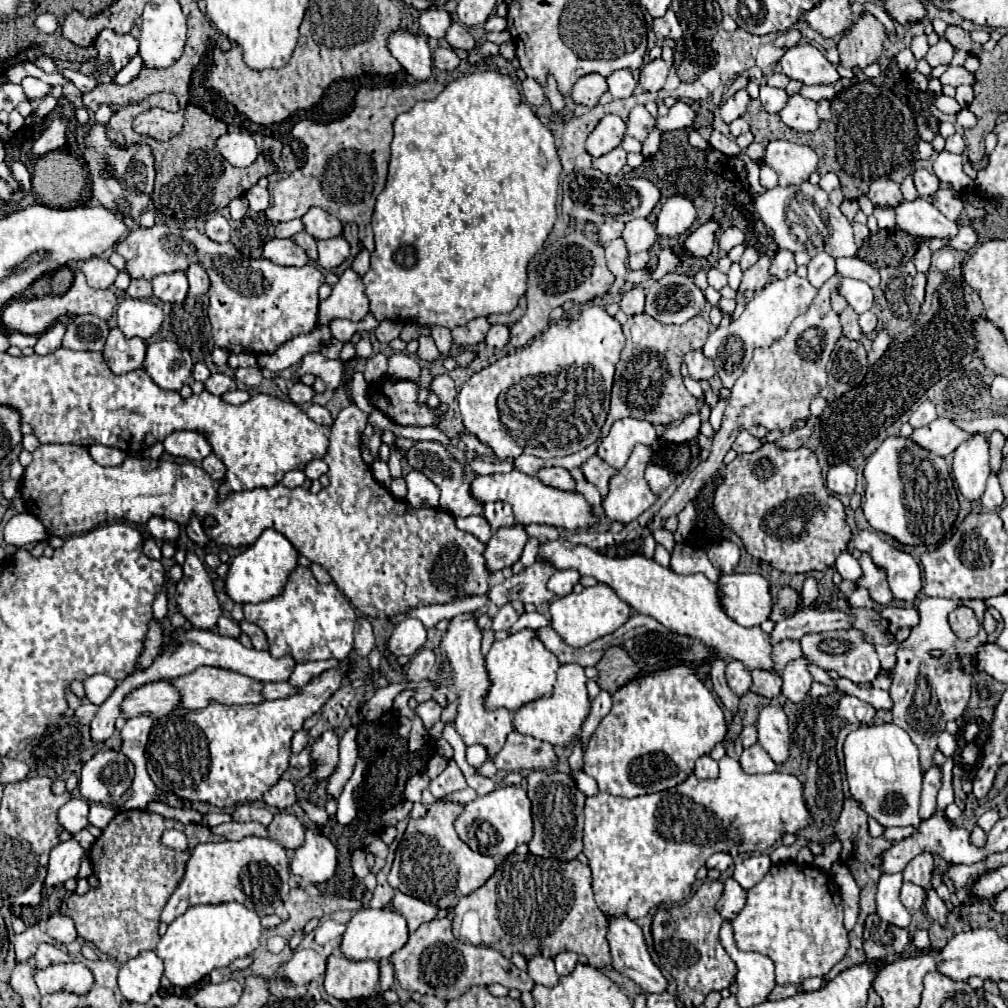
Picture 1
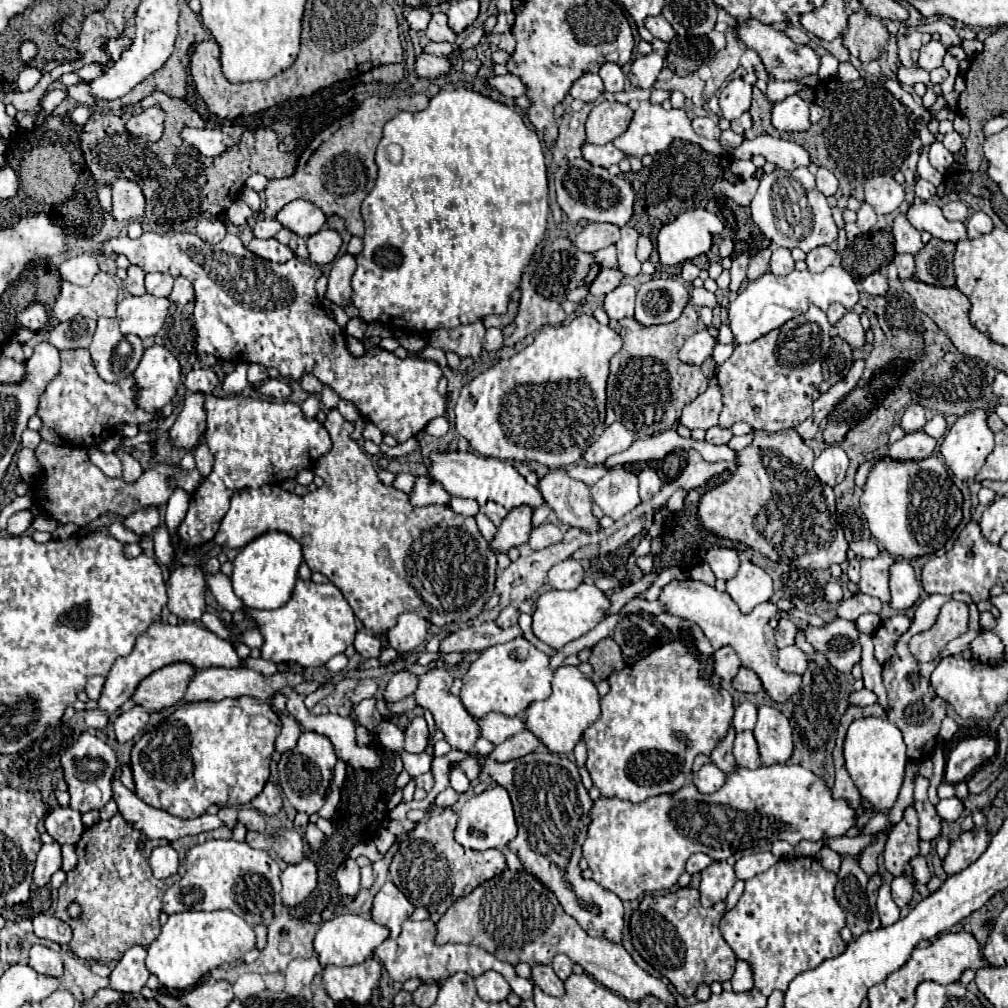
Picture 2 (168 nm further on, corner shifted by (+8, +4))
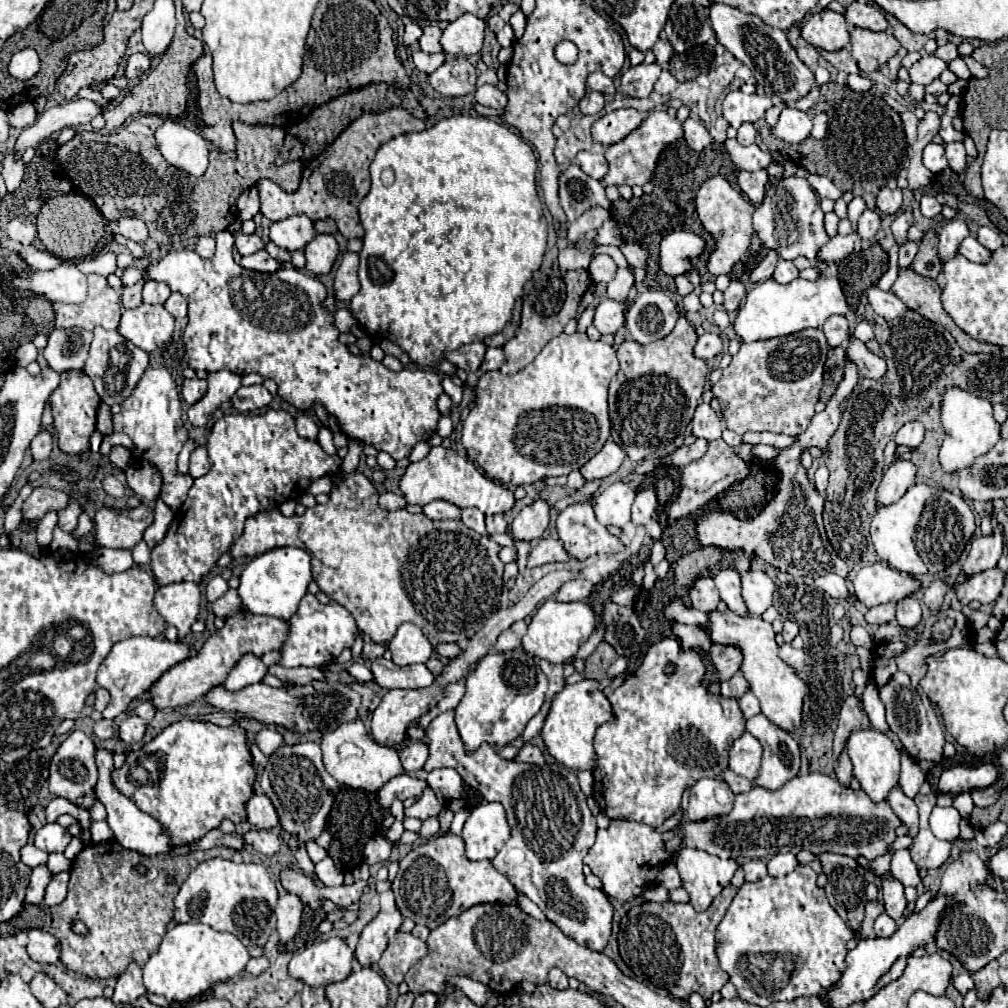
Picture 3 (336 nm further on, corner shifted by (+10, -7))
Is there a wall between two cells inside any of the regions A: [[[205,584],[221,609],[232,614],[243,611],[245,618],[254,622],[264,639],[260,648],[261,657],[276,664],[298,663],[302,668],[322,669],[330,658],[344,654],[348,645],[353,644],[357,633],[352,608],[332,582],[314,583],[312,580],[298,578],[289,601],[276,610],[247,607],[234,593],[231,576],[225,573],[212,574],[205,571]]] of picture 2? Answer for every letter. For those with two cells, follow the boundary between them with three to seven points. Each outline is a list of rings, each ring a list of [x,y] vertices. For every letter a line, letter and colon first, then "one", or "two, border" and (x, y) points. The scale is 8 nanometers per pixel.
A: one

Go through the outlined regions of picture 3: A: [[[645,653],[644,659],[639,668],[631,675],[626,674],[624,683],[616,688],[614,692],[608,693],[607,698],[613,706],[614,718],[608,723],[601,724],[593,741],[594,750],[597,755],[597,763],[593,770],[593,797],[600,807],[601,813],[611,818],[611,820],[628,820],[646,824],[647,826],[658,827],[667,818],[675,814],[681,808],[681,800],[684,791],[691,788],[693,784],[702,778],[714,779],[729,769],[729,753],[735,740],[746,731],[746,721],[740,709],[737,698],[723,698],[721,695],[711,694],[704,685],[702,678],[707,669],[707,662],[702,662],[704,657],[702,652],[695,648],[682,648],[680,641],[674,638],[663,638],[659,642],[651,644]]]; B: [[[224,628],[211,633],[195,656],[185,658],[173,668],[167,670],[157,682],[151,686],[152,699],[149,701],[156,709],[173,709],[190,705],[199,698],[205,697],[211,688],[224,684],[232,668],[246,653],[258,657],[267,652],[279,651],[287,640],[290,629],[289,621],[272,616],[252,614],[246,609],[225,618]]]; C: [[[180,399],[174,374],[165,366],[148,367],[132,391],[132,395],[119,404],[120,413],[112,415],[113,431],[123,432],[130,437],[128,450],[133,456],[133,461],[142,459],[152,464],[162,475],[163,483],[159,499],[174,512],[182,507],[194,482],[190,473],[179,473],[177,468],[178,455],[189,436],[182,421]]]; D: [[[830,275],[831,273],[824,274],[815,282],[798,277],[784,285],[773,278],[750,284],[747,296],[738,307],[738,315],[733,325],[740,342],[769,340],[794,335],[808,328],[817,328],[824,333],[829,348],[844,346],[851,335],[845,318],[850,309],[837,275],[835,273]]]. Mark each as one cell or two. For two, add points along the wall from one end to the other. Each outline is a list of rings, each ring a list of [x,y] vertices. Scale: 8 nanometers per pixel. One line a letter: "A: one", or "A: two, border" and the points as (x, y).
A: one
B: one
C: one
D: two, border (844, 315), (830, 315), (823, 322), (822, 328)

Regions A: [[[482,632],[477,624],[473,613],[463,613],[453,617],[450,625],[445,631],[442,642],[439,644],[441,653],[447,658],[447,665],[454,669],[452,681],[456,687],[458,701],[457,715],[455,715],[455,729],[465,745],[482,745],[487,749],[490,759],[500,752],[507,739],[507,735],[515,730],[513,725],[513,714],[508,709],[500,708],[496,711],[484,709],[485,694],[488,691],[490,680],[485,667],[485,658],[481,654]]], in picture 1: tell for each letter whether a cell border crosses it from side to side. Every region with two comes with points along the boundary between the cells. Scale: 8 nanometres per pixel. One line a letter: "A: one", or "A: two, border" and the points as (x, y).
A: one

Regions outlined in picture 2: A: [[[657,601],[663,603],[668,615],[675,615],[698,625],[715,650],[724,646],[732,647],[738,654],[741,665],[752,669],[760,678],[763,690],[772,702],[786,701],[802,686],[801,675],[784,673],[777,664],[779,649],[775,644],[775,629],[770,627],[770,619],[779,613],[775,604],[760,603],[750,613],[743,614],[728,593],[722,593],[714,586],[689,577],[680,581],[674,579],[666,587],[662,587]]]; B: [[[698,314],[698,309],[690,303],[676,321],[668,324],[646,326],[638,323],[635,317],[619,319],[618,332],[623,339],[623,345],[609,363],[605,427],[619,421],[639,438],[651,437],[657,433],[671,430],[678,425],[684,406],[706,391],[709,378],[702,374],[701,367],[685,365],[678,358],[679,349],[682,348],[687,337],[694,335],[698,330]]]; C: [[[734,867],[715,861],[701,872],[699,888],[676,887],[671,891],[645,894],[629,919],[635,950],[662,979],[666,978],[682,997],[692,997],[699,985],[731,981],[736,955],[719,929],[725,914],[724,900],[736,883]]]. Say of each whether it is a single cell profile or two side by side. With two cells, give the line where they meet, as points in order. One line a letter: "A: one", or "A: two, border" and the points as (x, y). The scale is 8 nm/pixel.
A: one
B: one
C: two, border (699, 888), (699, 901), (704, 907), (712, 906), (718, 901), (723, 902)

